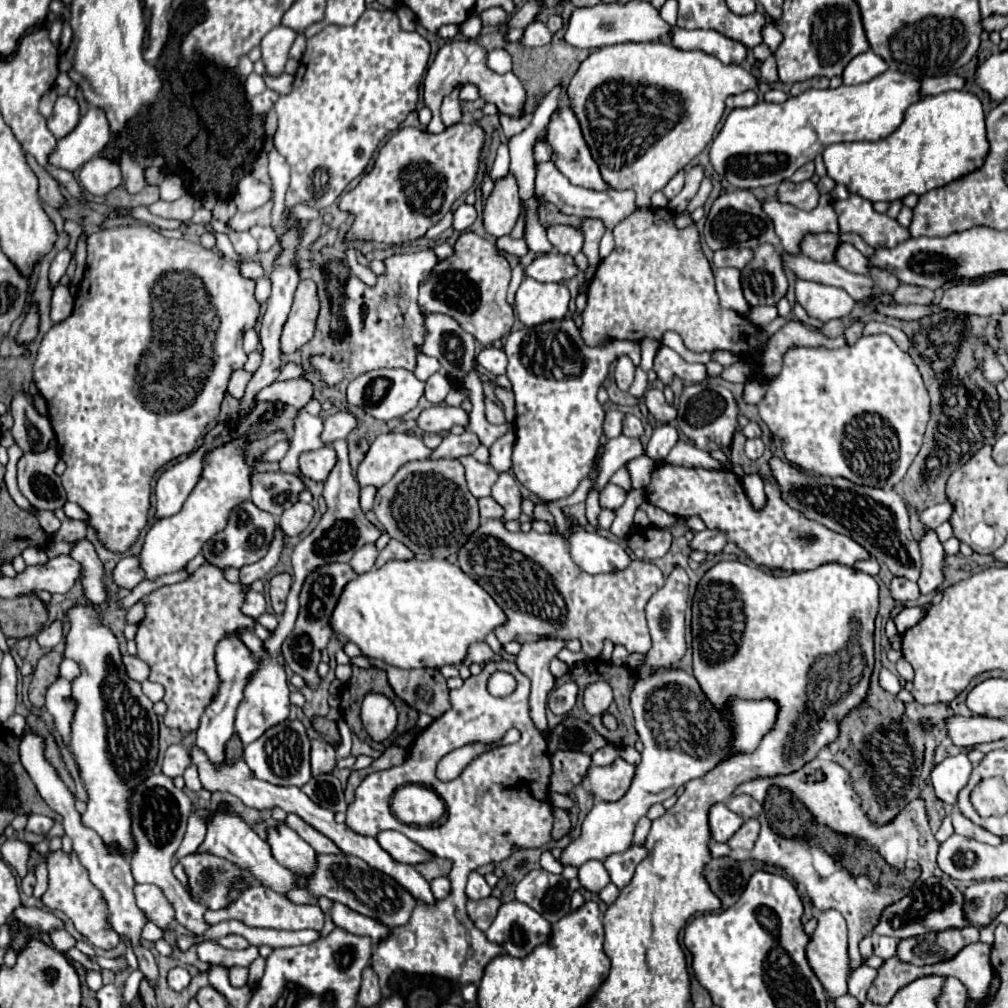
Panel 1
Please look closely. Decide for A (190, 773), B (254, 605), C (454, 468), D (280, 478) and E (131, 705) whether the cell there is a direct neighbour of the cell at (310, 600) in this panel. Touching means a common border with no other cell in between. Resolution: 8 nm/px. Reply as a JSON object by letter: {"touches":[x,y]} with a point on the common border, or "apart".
{"A":"apart","B":"apart","C":"apart","D":"apart","E":"apart"}

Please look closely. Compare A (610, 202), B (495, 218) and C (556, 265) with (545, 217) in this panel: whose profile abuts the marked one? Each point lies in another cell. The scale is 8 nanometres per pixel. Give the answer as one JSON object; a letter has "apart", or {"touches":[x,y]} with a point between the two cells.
{"A":{"touches":[561,210]},"B":"apart","C":"apart"}

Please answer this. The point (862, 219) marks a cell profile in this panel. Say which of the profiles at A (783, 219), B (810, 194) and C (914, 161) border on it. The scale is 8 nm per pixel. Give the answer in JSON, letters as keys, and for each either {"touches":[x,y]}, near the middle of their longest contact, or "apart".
{"A":{"touches":[837,216]},"B":"apart","C":{"touches":[862,197]}}

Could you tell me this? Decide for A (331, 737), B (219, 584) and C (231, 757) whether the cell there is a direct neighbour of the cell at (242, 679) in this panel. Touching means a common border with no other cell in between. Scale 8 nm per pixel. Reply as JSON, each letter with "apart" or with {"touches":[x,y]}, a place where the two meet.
{"A":"apart","B":{"touches":[216,674]},"C":{"touches":[225,746]}}

